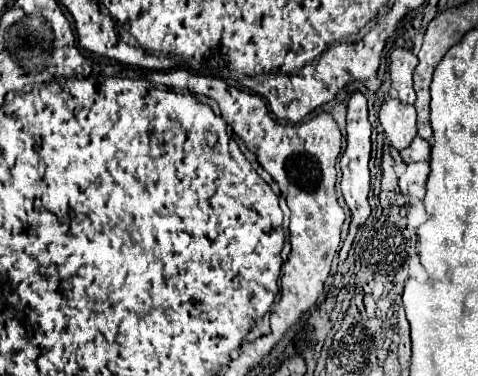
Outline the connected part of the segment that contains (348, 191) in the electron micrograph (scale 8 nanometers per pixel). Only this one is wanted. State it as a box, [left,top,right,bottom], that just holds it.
[340,92,372,262]

